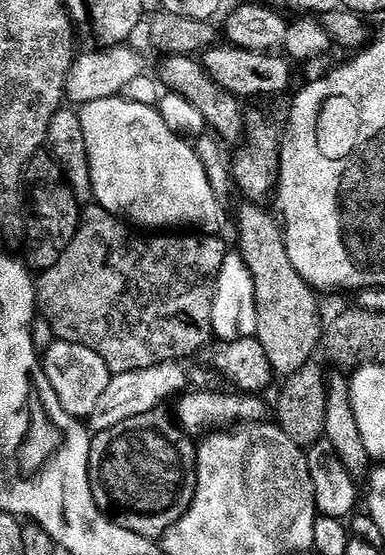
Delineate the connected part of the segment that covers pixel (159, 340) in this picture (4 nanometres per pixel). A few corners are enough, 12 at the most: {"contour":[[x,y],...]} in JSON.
{"contour":[[98,205],[35,285],[116,375],[212,342],[228,253]]}

